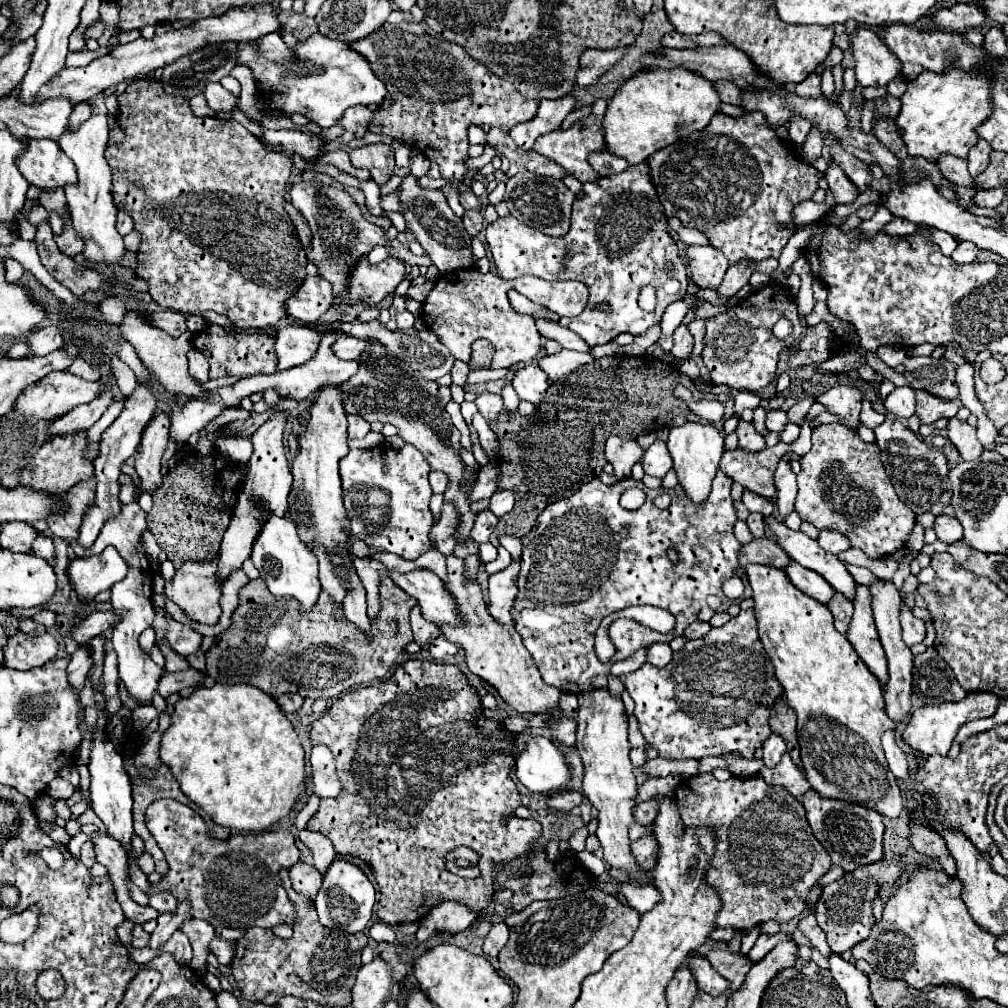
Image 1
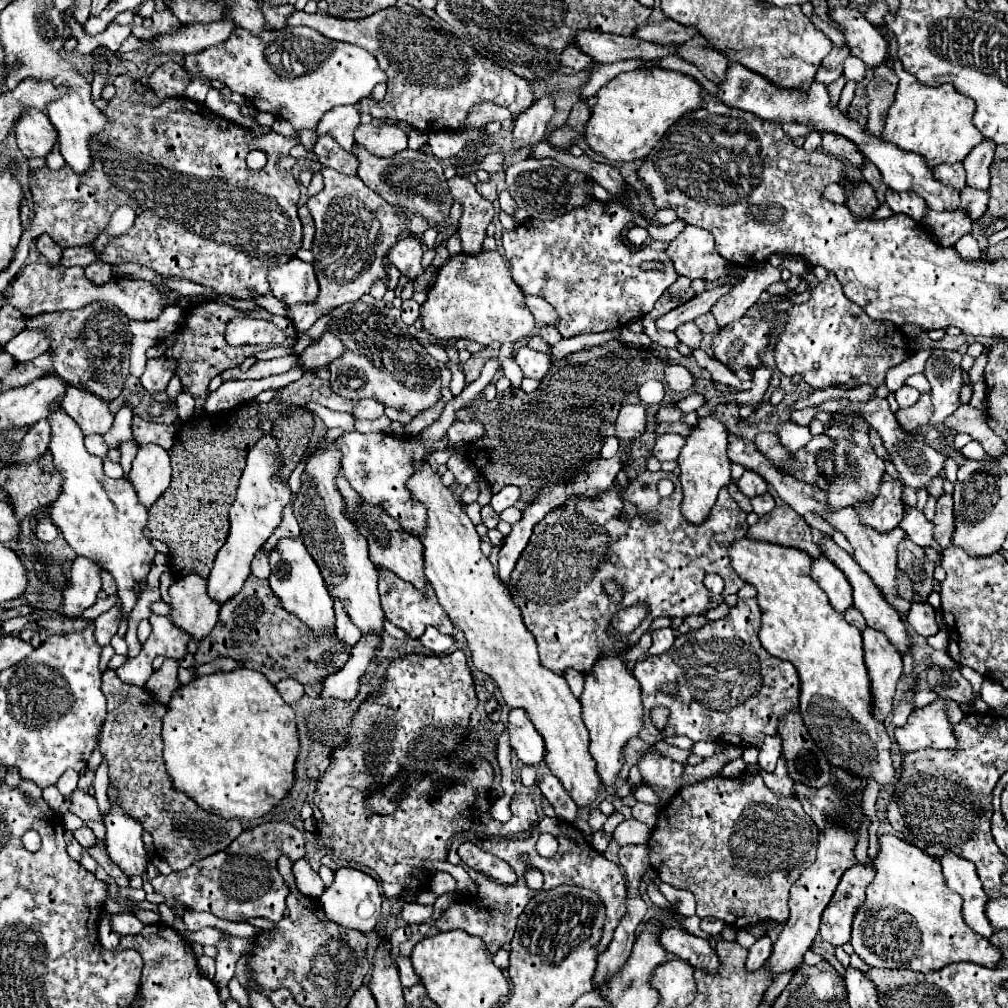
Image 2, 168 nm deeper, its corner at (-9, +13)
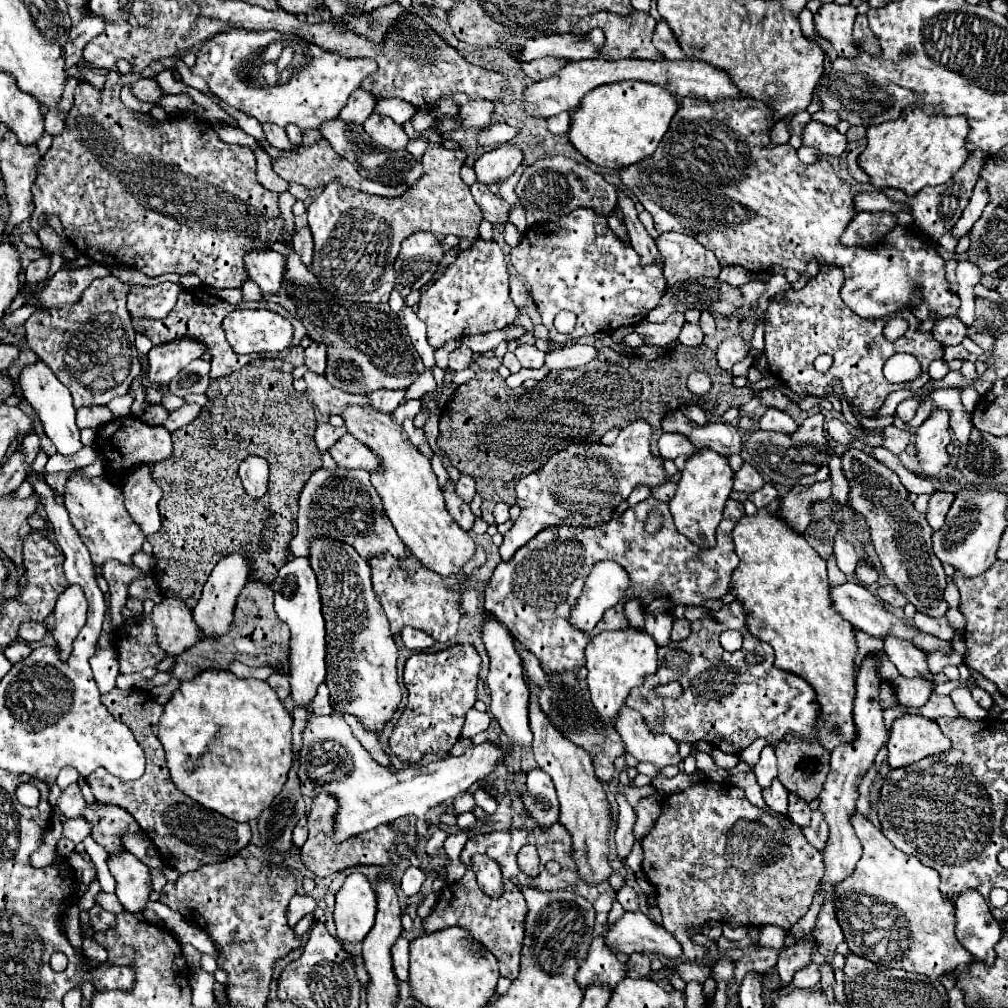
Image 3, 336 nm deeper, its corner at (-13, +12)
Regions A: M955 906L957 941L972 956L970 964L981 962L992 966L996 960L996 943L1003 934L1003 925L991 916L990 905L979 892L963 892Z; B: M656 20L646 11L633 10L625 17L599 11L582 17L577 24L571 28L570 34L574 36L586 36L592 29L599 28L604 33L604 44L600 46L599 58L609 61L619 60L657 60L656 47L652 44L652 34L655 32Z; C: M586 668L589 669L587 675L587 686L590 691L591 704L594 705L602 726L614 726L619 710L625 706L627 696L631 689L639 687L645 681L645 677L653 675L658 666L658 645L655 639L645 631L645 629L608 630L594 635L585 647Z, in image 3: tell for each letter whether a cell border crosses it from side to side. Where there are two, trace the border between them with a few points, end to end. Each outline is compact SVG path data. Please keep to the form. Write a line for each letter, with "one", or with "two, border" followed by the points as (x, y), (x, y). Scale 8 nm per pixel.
A: one
B: one
C: one

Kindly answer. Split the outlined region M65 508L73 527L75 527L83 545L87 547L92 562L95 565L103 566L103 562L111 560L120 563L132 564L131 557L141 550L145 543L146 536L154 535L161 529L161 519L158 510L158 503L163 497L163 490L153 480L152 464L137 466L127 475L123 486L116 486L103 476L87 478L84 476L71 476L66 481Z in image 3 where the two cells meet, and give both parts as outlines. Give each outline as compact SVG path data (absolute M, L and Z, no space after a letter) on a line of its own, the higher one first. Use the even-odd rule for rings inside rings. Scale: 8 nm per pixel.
M152 464L135 467L120 489L127 514L139 525L143 534L150 536L158 533L161 529L158 503L163 497L163 490L153 480Z
M71 476L66 482L64 505L73 527L88 549L93 564L103 566L103 562L109 559L132 564L131 557L141 550L146 536L127 514L120 486L112 484L103 476L89 479L84 476Z

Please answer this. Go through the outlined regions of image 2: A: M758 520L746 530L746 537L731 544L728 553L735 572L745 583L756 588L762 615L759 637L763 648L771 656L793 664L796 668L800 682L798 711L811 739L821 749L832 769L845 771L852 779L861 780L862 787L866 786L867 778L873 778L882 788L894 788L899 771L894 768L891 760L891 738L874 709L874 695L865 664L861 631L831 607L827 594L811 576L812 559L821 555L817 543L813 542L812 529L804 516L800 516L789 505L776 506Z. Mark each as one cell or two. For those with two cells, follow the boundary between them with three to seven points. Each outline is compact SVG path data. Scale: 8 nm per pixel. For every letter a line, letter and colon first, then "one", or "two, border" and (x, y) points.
A: two, border (746, 537), (757, 542), (762, 541), (794, 547), (806, 552), (812, 558)

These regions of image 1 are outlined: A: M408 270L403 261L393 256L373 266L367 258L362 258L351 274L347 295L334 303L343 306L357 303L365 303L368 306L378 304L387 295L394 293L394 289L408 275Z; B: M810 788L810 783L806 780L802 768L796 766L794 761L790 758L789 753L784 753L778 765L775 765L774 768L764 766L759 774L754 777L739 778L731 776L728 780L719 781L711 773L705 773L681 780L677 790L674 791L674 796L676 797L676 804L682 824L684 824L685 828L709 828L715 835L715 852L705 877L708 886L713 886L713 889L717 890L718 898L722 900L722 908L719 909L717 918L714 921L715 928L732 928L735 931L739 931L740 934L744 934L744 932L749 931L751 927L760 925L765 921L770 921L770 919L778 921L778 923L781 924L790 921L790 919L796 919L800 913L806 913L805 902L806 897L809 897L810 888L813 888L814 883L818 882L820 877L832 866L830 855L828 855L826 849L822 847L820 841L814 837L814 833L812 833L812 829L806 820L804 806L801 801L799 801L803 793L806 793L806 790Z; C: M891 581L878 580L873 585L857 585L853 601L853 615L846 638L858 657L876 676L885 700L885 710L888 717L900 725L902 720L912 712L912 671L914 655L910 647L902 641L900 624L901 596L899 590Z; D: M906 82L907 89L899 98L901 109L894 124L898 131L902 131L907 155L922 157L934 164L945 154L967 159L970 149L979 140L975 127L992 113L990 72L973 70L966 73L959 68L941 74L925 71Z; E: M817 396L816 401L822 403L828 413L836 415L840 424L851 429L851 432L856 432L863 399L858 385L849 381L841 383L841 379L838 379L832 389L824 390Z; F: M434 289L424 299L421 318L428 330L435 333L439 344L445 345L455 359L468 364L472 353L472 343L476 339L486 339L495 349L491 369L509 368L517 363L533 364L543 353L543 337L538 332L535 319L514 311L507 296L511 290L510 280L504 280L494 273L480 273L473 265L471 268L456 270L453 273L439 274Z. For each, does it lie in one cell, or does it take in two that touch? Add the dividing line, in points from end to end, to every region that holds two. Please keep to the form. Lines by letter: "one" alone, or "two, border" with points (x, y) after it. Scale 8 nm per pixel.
A: one
B: two, border (759, 773), (770, 785), (784, 788), (798, 800)
C: two, border (867, 586), (870, 595), (873, 623), (884, 651), (888, 671), (884, 688)
D: one
E: one
F: one

